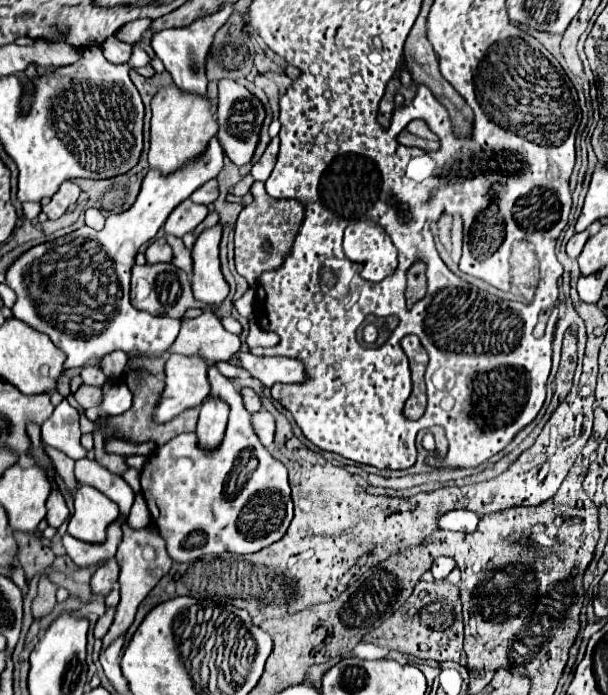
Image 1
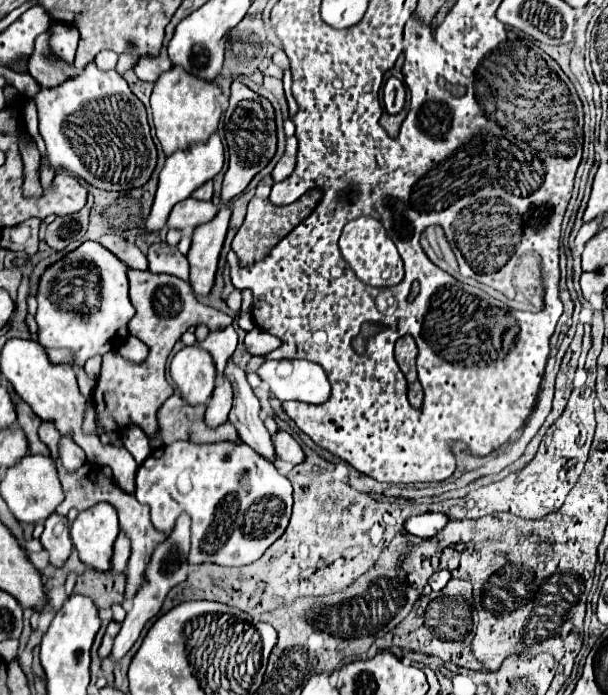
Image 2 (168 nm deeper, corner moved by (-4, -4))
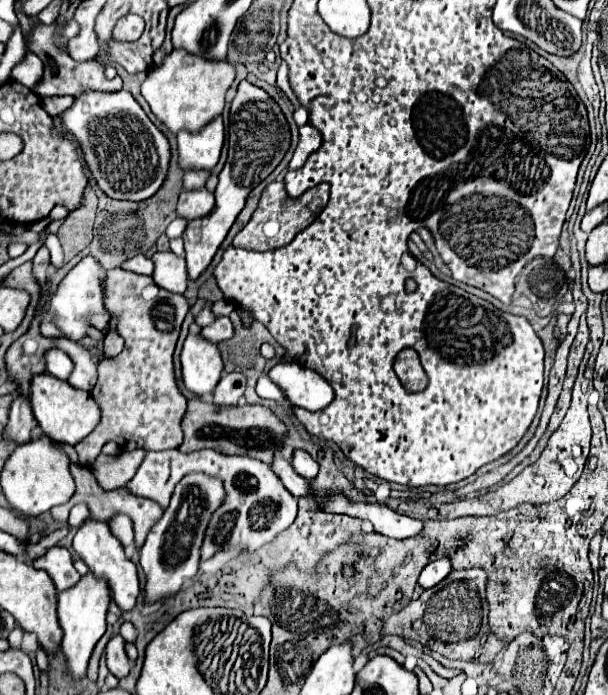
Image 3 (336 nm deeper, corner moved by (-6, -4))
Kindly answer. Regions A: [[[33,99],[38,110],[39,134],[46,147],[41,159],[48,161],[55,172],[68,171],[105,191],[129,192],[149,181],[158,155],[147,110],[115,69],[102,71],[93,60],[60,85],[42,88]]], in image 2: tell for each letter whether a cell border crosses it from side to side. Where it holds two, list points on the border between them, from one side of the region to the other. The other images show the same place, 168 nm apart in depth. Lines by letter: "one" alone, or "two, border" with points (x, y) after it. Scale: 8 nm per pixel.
A: one

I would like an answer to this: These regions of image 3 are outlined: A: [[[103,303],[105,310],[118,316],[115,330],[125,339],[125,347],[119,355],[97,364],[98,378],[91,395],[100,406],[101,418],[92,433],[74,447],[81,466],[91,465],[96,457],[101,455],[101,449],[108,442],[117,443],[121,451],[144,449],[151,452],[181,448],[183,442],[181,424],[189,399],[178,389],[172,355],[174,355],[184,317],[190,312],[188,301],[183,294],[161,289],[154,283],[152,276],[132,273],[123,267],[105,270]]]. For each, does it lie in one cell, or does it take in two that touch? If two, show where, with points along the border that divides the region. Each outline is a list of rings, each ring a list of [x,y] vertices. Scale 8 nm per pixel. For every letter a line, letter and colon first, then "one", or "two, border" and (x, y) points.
A: one

